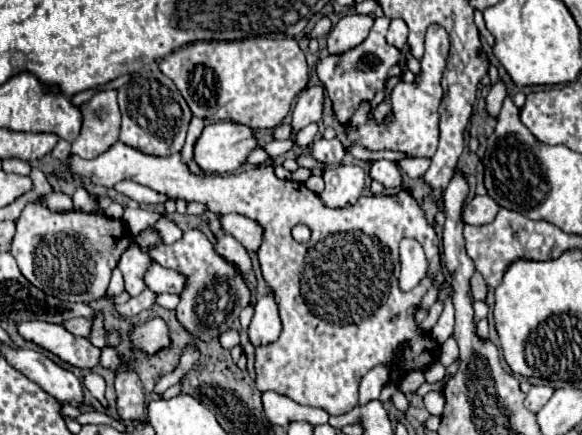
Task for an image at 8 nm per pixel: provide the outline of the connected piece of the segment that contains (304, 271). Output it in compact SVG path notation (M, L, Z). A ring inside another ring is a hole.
M119 141L113 147L109 147L105 153L101 153L99 157L89 161L77 155L69 155L65 159L65 165L71 175L91 179L91 183L95 185L115 187L115 183L129 179L149 189L155 189L157 193L183 199L187 203L191 201L205 203L207 209L215 215L239 213L261 223L261 227L265 229L265 241L261 249L257 251L257 255L259 255L261 271L267 285L273 289L273 293L277 293L283 331L277 341L255 347L255 371L257 371L259 391L277 391L281 395L291 397L293 401L301 405L321 407L329 415L343 415L359 403L359 383L363 375L367 375L367 371L373 369L375 365L385 363L399 343L403 341L407 343L397 353L399 367L403 371L425 369L435 361L437 357L435 339L419 331L413 319L413 313L421 297L432 286L433 274L429 273L427 279L421 281L409 293L403 293L397 287L397 273L399 273L397 249L403 237L417 239L427 253L439 251L439 239L434 228L428 224L424 211L421 211L421 207L409 193L399 191L393 196L362 195L349 209L329 209L321 205L319 195L309 191L303 183L277 179L273 173L273 167L265 167L265 169L251 167L227 177L193 175L189 173L187 165L181 161L179 153L167 155L167 157L155 157L155 155L141 153ZM295 223L309 225L313 235L307 243L295 243L295 239L291 237L291 229Z

